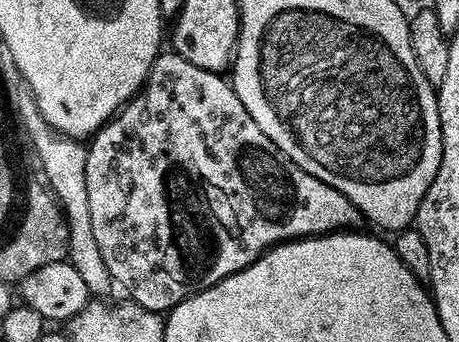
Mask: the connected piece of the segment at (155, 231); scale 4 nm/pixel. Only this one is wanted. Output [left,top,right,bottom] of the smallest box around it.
[86,50,362,314]

